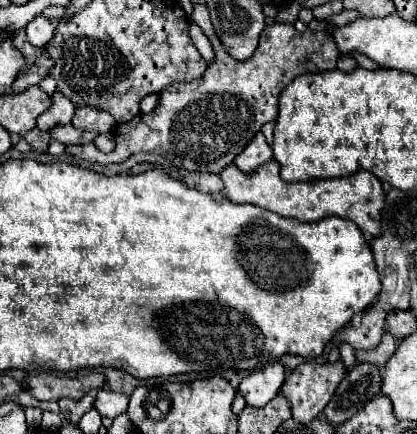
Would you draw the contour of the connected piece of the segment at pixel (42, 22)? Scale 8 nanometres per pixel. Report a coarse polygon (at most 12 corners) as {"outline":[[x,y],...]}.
{"outline":[[35,16],[27,26],[27,40],[45,48],[59,24],[55,18]]}

